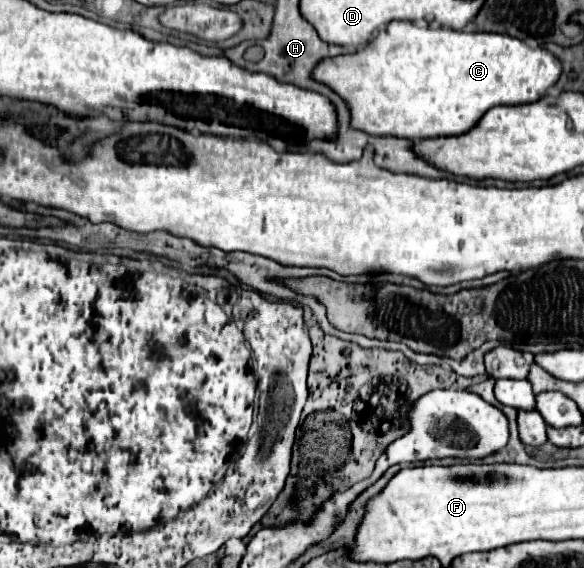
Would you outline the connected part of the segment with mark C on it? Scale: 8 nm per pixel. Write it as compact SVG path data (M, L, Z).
M426 20L415 21L392 21L388 24L388 28L384 32L380 32L378 38L374 38L374 42L368 42L366 48L360 48L354 54L346 54L346 56L336 56L336 58L326 58L324 62L318 64L318 68L314 70L314 78L328 84L332 90L336 90L350 106L352 110L352 126L358 130L364 130L368 134L374 136L398 136L398 138L408 138L408 140L422 140L422 138L436 138L436 136L456 136L456 134L464 134L470 128L474 128L474 124L480 122L480 118L494 106L516 106L516 104L528 104L528 102L536 102L542 96L546 96L548 88L552 88L558 78L562 74L562 62L546 48L542 46L528 46L524 40L518 40L514 36L506 36L506 34L478 34L478 32L462 32L462 30L450 30L440 26L436 20L426 22Z

